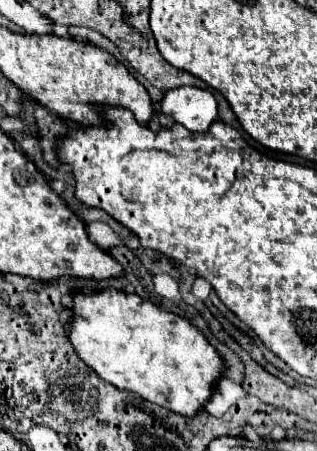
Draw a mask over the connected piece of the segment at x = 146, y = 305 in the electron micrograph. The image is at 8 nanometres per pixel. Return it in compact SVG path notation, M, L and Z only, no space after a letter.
M116 288L90 294L76 290L72 292L70 310L68 340L78 358L102 380L182 416L194 416L204 408L214 382L224 370L224 362L186 318Z

